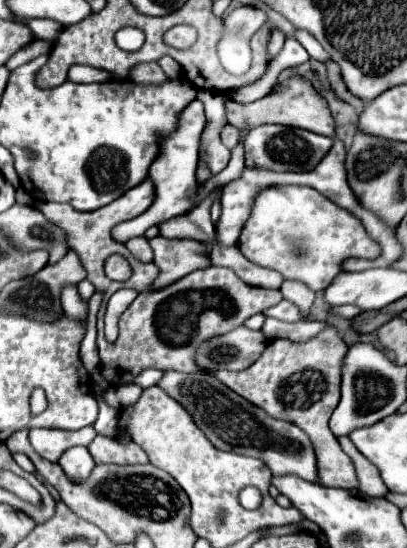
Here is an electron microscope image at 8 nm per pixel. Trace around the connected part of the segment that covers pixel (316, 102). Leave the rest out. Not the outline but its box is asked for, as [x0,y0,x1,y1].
[247,76,335,138]

